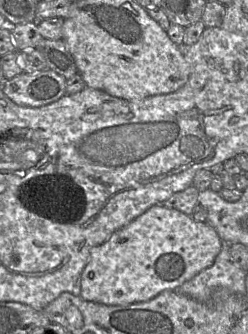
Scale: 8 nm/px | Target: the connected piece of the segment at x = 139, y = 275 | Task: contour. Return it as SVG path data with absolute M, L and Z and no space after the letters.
M164 204L153 205L92 249L80 275L79 296L86 301L106 305L148 301L164 291L177 290L183 283L211 266L221 247L220 236L208 223L196 221L190 215Z

